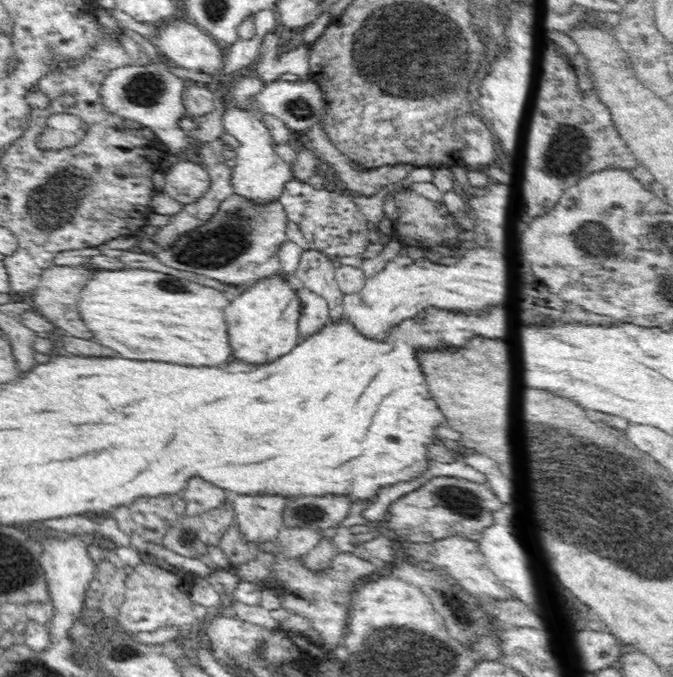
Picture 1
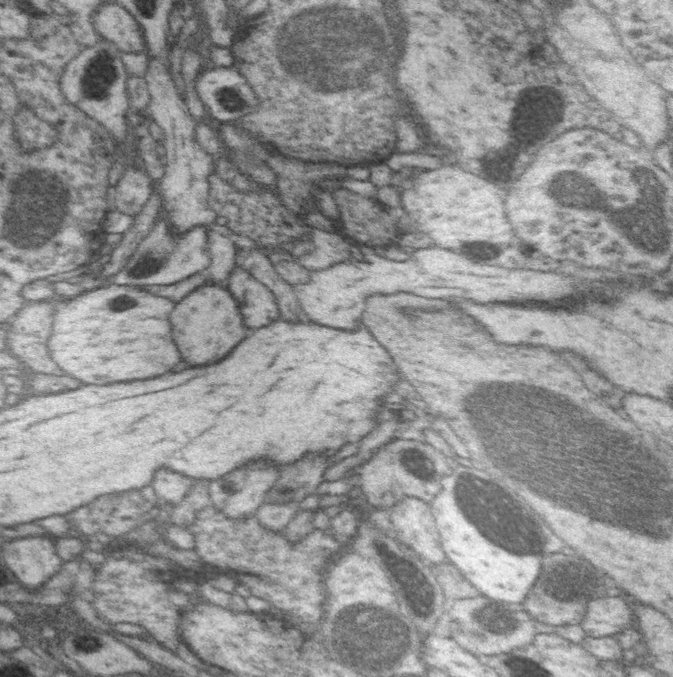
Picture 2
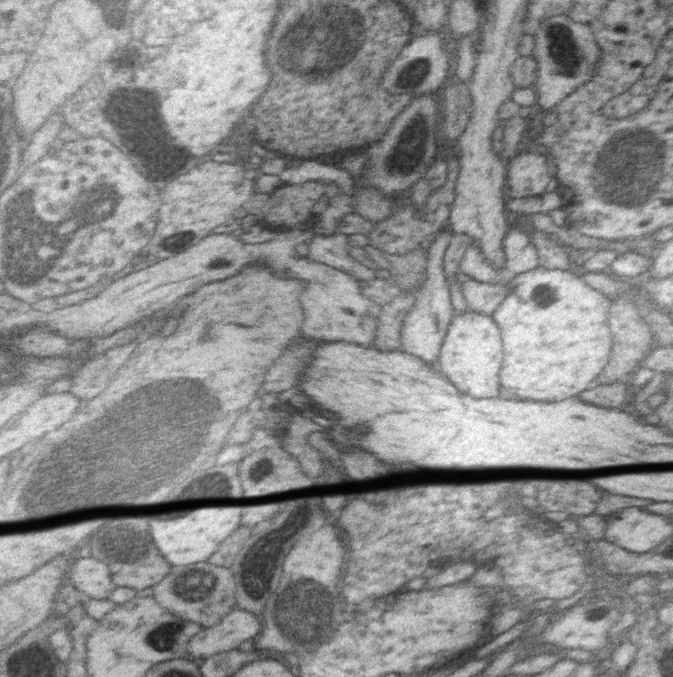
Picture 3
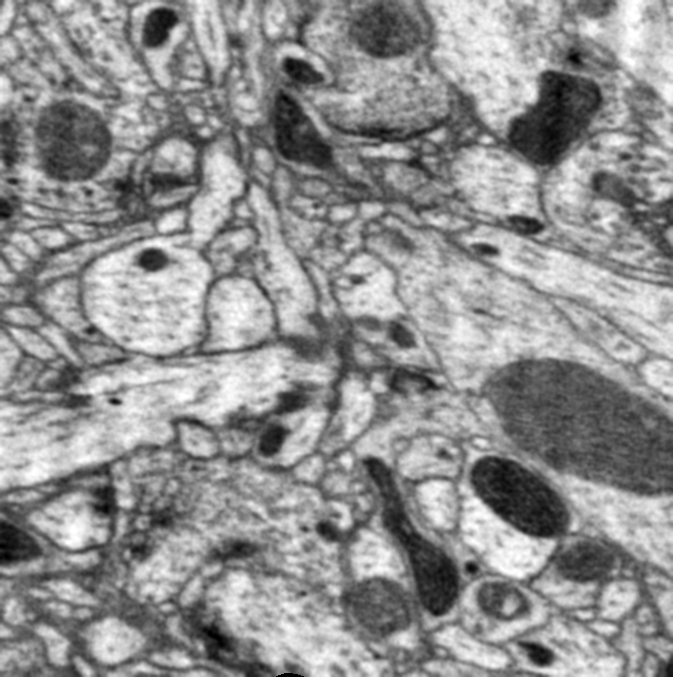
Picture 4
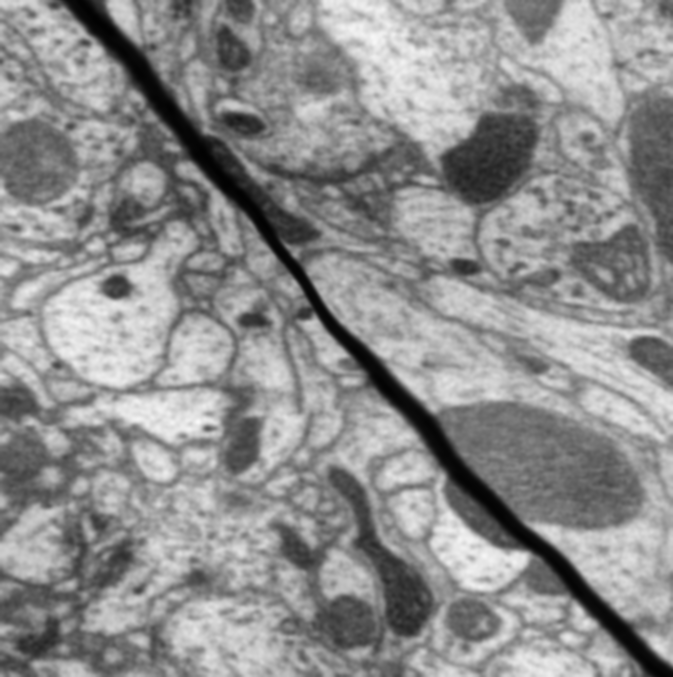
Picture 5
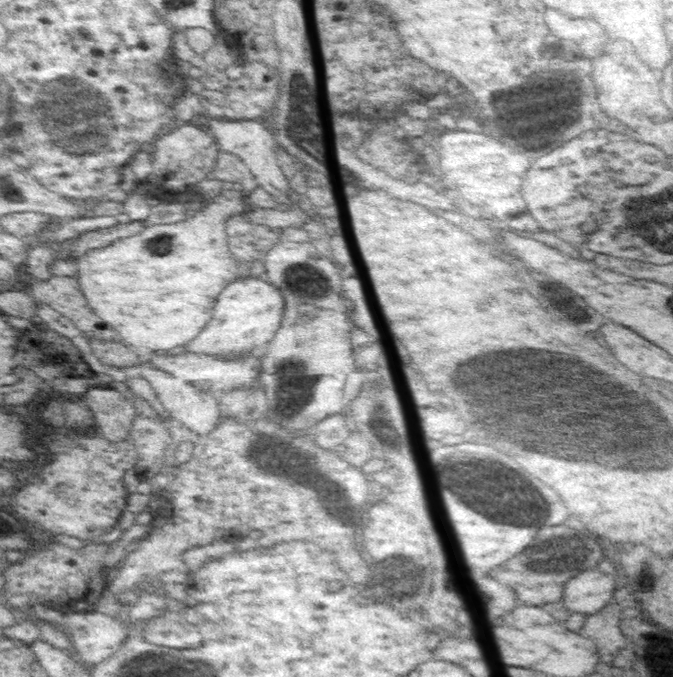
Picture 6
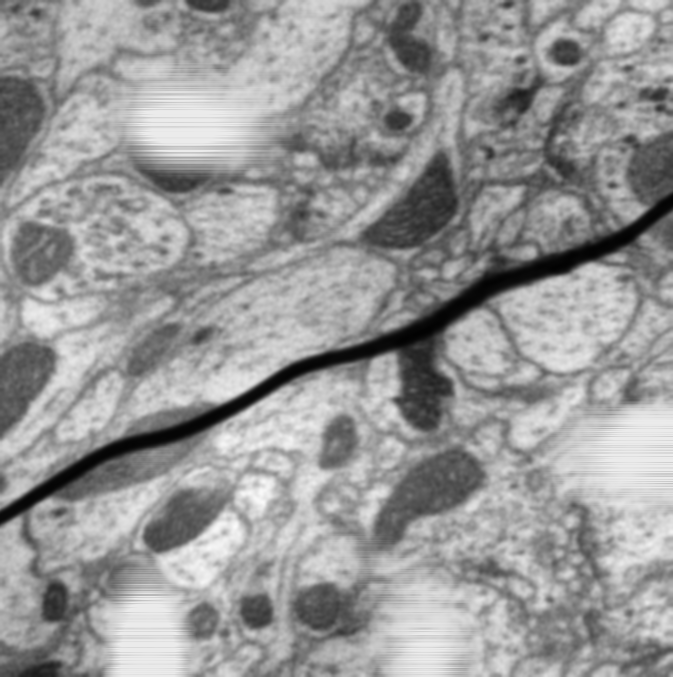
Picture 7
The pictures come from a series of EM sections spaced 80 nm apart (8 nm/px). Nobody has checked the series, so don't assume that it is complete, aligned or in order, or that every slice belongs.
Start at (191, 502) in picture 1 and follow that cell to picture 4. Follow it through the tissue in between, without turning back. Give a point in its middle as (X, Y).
(200, 442)

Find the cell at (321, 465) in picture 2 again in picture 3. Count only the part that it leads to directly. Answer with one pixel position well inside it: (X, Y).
(365, 471)

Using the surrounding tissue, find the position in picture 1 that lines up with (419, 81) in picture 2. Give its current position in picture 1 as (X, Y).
(494, 98)

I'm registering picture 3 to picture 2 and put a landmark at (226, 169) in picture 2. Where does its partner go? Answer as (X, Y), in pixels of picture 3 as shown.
(434, 162)

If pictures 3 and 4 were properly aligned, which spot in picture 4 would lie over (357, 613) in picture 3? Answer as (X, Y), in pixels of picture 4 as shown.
(324, 606)

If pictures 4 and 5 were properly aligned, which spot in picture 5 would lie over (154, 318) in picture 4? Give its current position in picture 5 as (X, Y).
(116, 348)

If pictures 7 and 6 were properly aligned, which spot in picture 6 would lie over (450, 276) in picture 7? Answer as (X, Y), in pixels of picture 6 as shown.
(298, 203)

